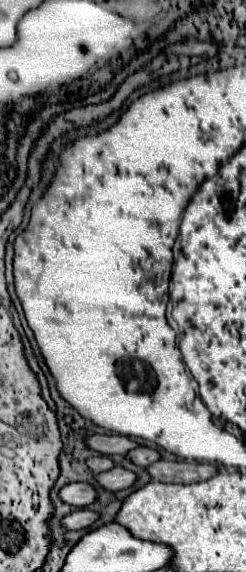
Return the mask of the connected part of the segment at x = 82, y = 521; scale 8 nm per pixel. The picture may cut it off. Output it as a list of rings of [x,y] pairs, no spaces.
[[[78,509],[74,513],[70,513],[68,517],[62,519],[62,525],[72,531],[72,529],[86,529],[90,527],[96,519],[100,519],[100,515],[96,511],[90,511],[90,509]]]

